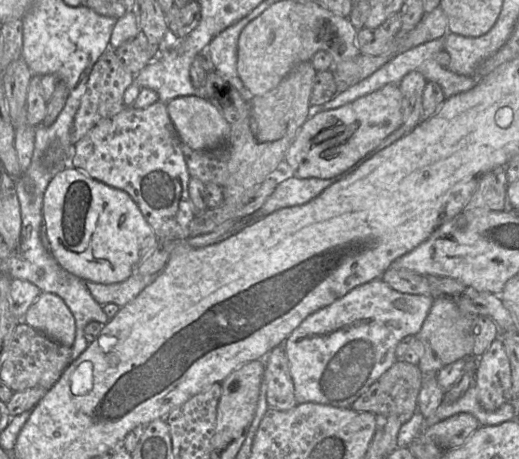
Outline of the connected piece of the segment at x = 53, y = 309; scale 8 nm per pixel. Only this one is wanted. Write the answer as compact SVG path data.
M42 292L27 310L23 321L68 347L75 341L74 315L64 300L54 293Z

